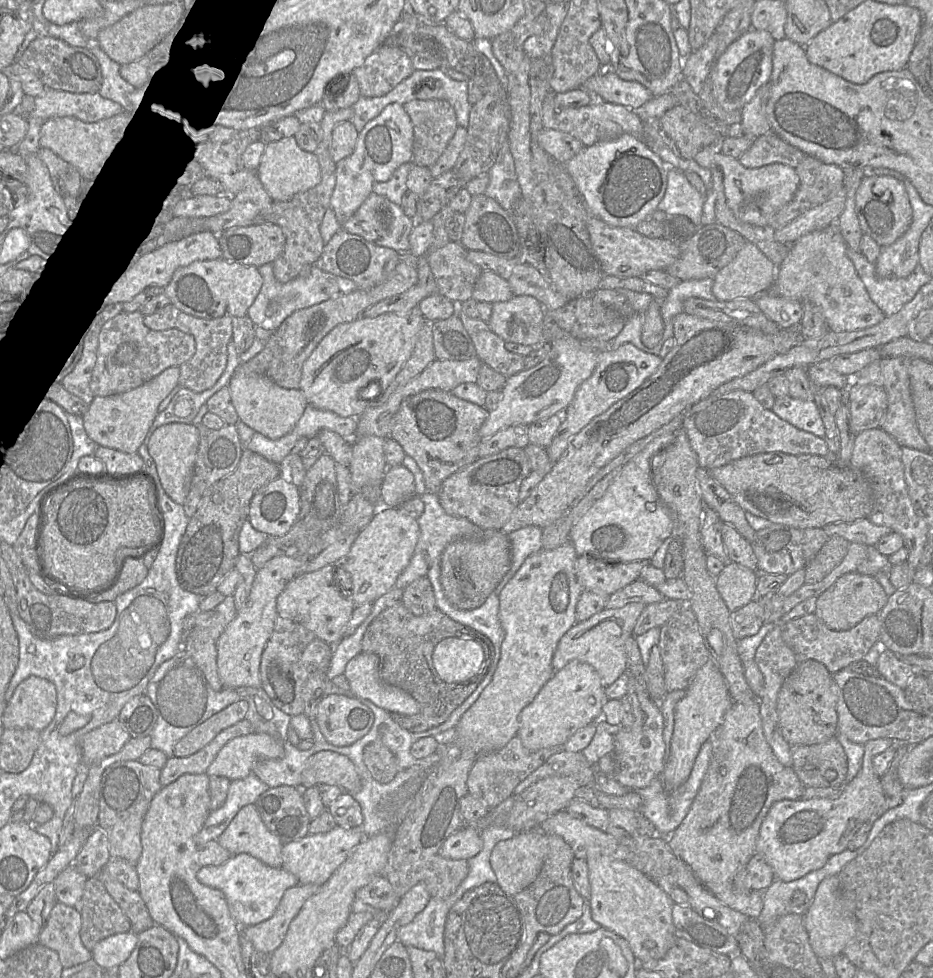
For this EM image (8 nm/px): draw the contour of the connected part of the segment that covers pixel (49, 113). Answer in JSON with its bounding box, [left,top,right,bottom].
[15,89,123,123]

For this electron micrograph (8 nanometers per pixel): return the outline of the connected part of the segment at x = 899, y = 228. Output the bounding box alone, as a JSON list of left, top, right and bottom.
[855,176,912,247]

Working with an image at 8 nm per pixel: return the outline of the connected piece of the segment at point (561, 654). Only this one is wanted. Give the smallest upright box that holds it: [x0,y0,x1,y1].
[552,603,646,688]

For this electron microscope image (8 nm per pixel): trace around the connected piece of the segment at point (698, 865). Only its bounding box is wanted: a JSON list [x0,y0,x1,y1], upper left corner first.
[667,697,805,919]

